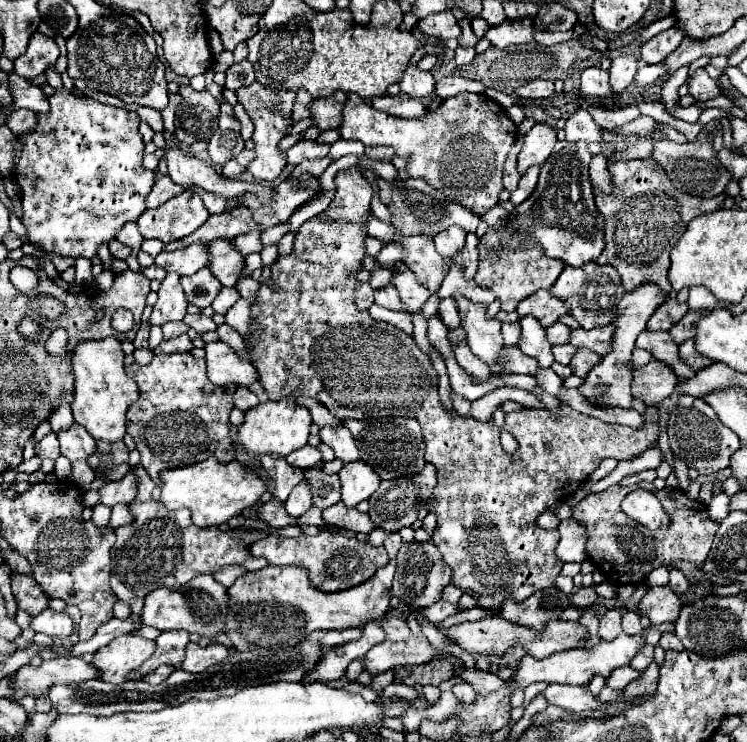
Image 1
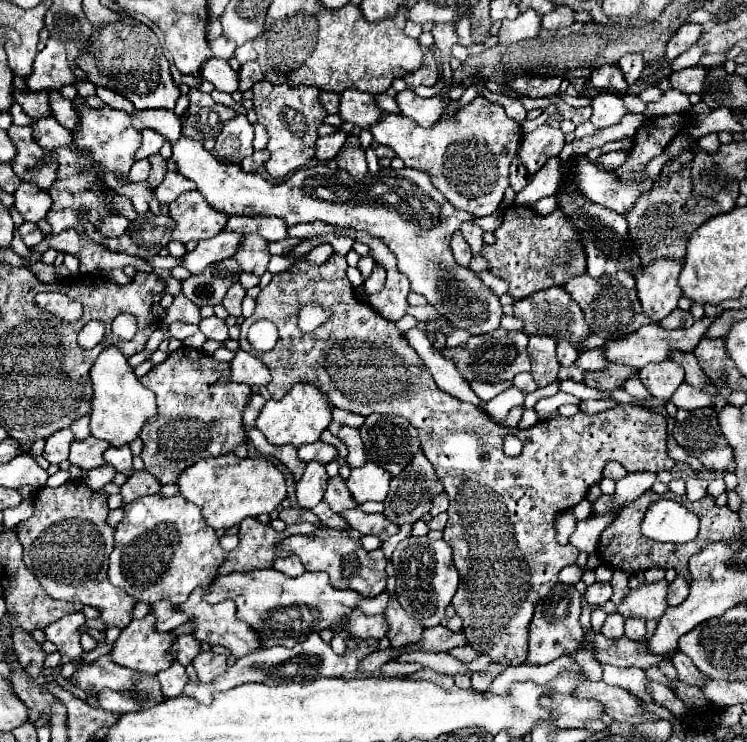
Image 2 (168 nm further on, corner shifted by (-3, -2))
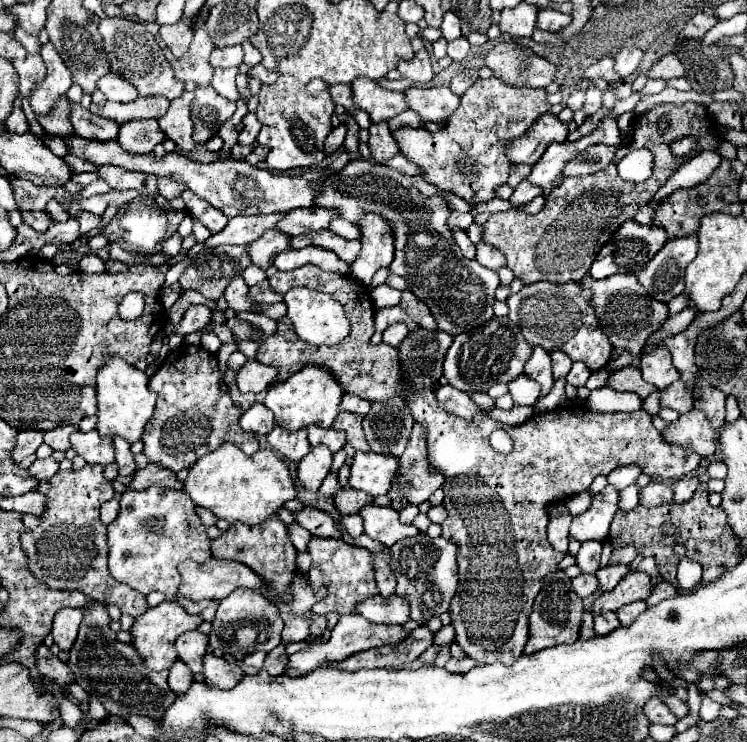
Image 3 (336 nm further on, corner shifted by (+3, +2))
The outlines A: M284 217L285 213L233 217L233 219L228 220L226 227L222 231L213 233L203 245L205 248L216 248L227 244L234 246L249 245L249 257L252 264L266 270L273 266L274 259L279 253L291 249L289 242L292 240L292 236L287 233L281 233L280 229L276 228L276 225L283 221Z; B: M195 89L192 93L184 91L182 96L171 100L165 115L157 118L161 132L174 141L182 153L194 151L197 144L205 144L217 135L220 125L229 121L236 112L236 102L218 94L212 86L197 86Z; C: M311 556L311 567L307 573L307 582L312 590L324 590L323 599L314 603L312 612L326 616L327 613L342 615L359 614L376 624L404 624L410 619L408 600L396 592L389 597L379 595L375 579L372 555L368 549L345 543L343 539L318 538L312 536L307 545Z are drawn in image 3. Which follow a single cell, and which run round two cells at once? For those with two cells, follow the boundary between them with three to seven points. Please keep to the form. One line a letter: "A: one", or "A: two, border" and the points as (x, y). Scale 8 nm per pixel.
A: two, border (275, 228), (272, 227), (263, 232), (248, 244)
B: two, border (193, 92), (189, 115), (192, 123), (191, 137), (197, 143)
C: two, border (378, 594), (372, 594), (359, 602), (355, 606), (357, 613)

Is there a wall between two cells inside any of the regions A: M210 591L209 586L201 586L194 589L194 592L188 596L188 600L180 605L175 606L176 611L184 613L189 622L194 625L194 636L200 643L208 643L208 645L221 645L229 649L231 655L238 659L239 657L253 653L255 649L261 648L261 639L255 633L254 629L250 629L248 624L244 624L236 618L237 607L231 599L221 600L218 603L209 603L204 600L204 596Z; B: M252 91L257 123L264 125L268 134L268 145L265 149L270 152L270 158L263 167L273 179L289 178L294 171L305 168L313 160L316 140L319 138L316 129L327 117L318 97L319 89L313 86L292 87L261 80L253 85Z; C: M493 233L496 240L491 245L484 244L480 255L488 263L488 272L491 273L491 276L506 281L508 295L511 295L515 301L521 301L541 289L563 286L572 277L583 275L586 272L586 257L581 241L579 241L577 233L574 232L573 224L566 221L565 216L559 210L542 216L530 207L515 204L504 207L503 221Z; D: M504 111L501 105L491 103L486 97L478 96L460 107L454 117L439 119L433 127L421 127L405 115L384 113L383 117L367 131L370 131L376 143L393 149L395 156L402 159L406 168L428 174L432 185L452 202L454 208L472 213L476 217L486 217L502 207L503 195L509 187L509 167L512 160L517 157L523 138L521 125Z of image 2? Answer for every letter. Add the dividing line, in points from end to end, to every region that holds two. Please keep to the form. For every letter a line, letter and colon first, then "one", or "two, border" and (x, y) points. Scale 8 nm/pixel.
A: one
B: one
C: one
D: one

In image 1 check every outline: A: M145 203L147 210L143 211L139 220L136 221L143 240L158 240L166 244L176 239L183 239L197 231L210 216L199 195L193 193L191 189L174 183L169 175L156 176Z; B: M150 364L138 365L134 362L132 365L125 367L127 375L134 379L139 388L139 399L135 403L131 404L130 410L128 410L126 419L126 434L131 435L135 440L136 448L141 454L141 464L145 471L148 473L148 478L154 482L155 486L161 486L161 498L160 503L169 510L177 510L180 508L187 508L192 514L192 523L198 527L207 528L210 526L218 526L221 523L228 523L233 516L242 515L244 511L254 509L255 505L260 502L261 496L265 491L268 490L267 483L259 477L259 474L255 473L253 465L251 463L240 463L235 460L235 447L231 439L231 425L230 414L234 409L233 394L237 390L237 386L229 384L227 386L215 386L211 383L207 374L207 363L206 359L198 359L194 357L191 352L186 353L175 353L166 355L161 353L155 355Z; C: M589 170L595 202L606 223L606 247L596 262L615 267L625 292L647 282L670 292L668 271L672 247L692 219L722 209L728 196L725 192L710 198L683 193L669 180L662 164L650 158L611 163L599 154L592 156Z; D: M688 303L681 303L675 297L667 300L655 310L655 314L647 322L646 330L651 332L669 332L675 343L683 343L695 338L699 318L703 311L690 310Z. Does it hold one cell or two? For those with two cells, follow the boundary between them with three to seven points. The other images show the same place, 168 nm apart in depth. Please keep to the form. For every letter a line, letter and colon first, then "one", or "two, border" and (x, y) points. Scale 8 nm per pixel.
A: two, border (185, 188), (158, 207), (147, 209)
B: two, border (234, 460), (221, 462), (210, 455), (191, 464), (166, 469), (160, 474), (161, 486)
C: two, border (609, 161), (613, 190), (610, 193), (594, 190)
D: two, border (689, 309), (679, 320), (667, 331)

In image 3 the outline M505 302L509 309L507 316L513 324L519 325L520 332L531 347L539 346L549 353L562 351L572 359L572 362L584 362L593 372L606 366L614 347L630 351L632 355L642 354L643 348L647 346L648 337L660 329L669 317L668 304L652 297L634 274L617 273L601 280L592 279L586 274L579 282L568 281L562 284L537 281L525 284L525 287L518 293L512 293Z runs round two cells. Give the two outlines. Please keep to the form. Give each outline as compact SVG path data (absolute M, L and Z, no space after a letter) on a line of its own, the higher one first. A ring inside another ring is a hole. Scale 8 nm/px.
M617 273L597 280L586 274L579 283L581 287L592 291L591 306L601 323L602 332L612 342L612 346L630 351L632 355L642 354L643 348L647 346L648 337L660 329L669 317L668 304L652 297L639 283L637 275Z
M537 281L525 284L518 293L512 293L506 299L507 316L513 324L519 325L520 332L531 347L539 346L549 353L562 351L572 362L584 362L596 372L609 362L614 347L602 332L601 323L591 306L591 295L591 290L581 287L576 281L562 284Z

